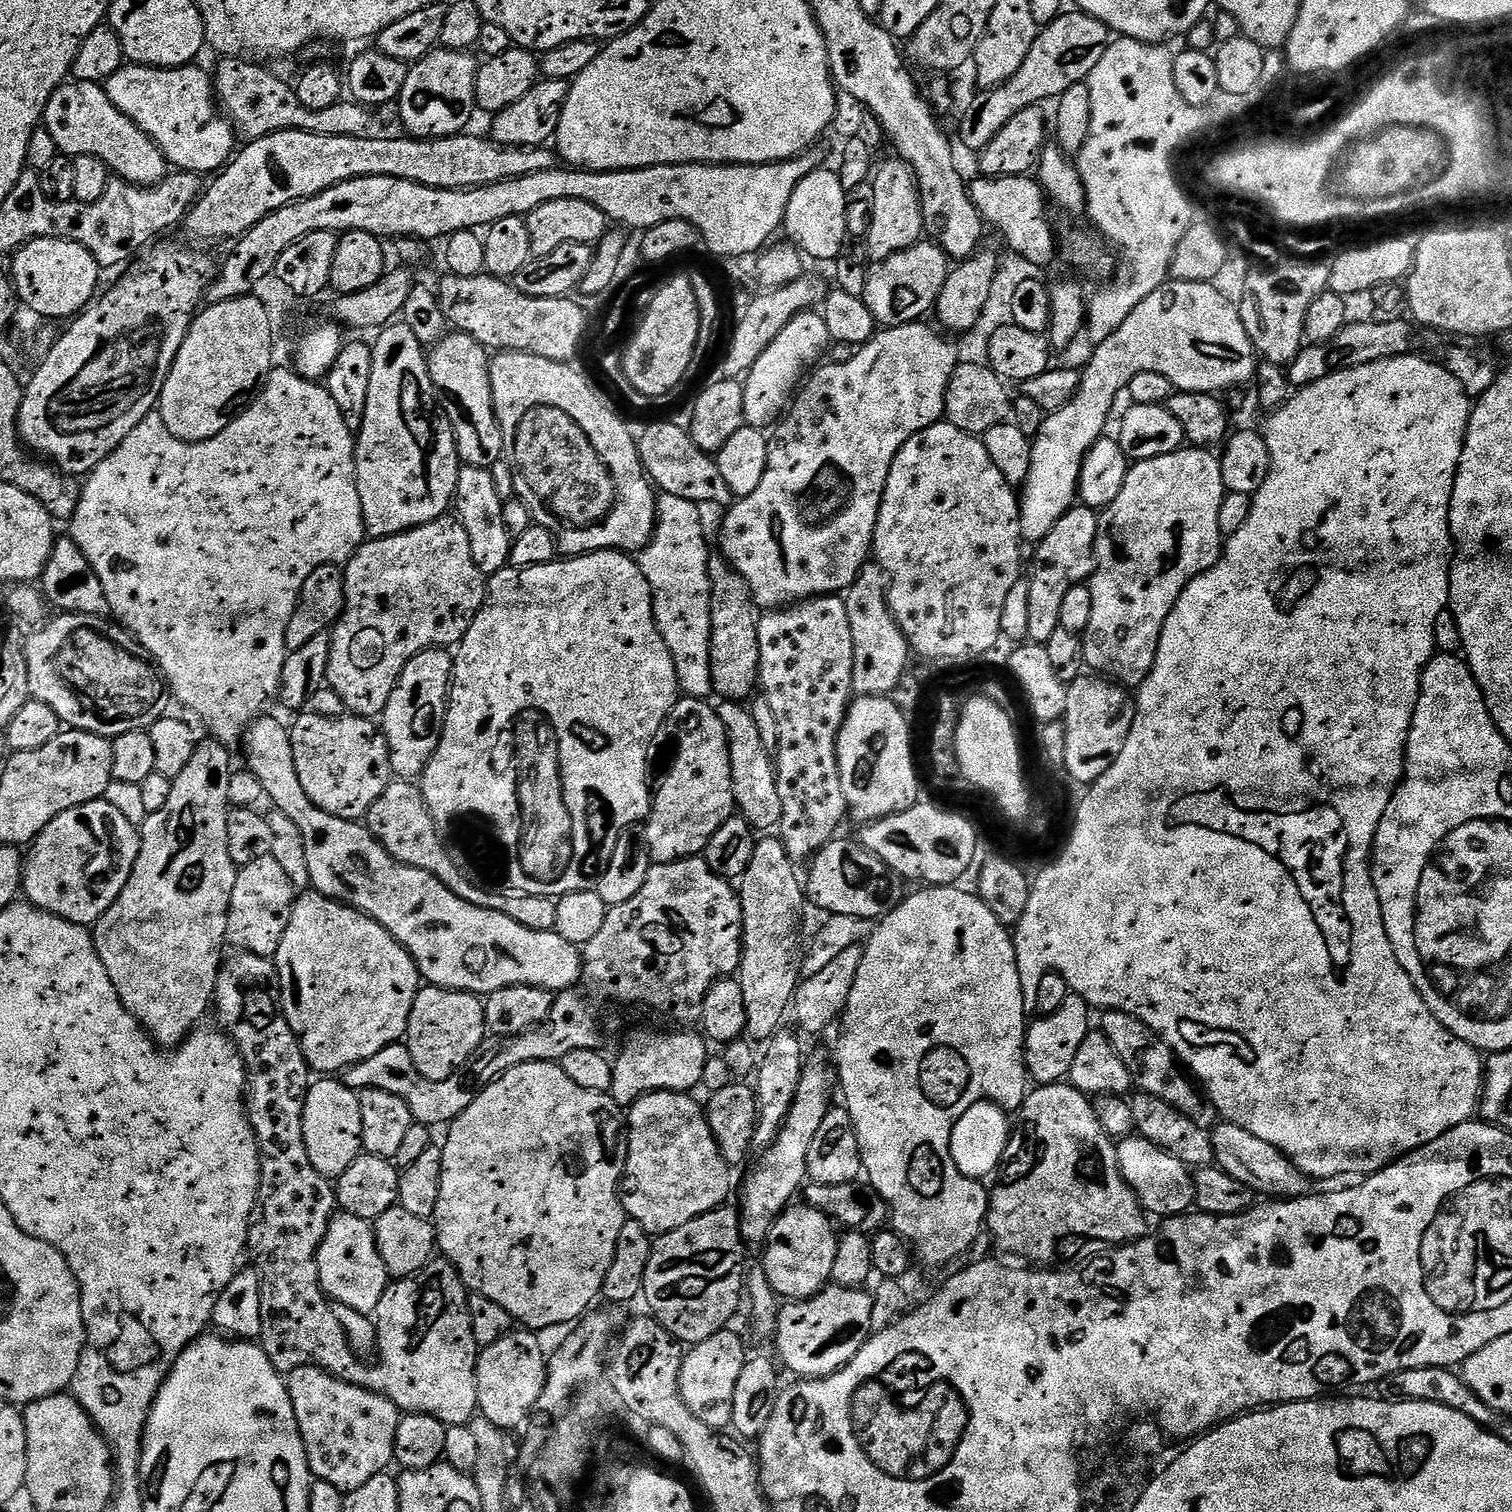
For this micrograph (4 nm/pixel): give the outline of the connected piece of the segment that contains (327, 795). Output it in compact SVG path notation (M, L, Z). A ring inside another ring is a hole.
M304 710L297 716L300 717L296 721L291 721L290 731L294 746L294 770L298 770L298 782L302 782L302 790L306 790L310 802L326 810L326 814L357 822L363 821L370 806L374 806L374 802L382 798L386 786L394 779L390 766L390 750L381 725L375 719L351 714L338 718L322 718L318 714Z

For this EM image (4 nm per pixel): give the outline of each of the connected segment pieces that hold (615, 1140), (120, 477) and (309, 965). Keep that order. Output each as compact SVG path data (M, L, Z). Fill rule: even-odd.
M530 1062L522 1066L514 1066L514 1070L502 1074L493 1084L486 1086L486 1090L482 1090L482 1094L478 1094L478 1098L474 1098L474 1103L467 1110L462 1110L462 1114L457 1120L453 1120L451 1124L447 1125L446 1132L448 1132L448 1137L442 1141L444 1150L442 1154L442 1186L438 1190L438 1206L434 1217L436 1243L443 1259L454 1265L456 1273L460 1276L460 1281L463 1282L469 1293L490 1298L490 1302L498 1302L498 1306L502 1306L502 1310L506 1310L506 1314L510 1314L513 1321L525 1329L537 1330L544 1327L558 1326L559 1324L575 1325L593 1307L591 1304L595 1302L596 1296L598 1300L598 1297L603 1293L606 1270L610 1270L610 1262L614 1262L614 1250L618 1246L618 1234L622 1230L626 1219L624 1201L622 1199L622 1109L620 1105L607 1092L582 1090L582 1086L577 1086L566 1075L566 1070L562 1070L559 1063Z
M276 366L273 367L266 383L263 385L262 391L253 399L252 403L233 418L230 426L226 426L226 430L222 430L222 434L218 434L206 442L194 442L191 444L190 442L182 442L182 438L174 438L174 434L170 434L170 429L166 426L166 422L162 422L159 411L153 410L146 418L142 418L142 422L138 422L138 426L134 426L134 430L130 430L130 434L126 434L123 442L109 456L105 456L102 462L98 462L98 466L94 471L88 473L83 481L80 502L76 507L76 513L71 518L70 527L72 527L70 539L80 547L82 554L86 554L90 566L94 566L94 570L102 582L102 590L106 590L106 598L108 599L111 615L123 627L127 628L135 636L136 641L152 655L153 661L156 667L160 669L171 695L175 699L177 696L208 727L207 735L211 739L216 740L219 744L239 745L243 741L244 733L247 732L250 725L259 716L265 715L271 709L268 707L271 706L272 699L275 701L279 697L282 670L286 666L286 658L289 653L286 646L286 626L290 626L290 614L294 614L294 606L302 594L302 586L306 586L306 578L310 578L310 574L314 574L314 570L318 570L318 566L326 566L327 564L343 566L347 564L349 558L360 549L360 545L366 539L364 515L362 514L362 498L358 494L358 486L356 485L356 438L350 430L350 426L346 426L346 418L342 418L342 410L338 410L338 402L334 402L334 398L330 398L327 387L323 383L307 380L305 376L299 376L291 367L280 368L280 366ZM132 568L136 568L136 572L140 572L140 592L136 592L136 596L124 596L124 600L128 600L128 604L120 604L120 596L116 596L116 580L128 580L128 572L132 572Z
M315 890L297 895L290 926L282 934L282 946L274 957L280 979L280 1005L290 1030L302 1046L309 1069L316 1074L340 1074L366 1058L374 1058L386 1046L407 1037L410 1010L422 987L422 977L412 955L374 918L340 904Z

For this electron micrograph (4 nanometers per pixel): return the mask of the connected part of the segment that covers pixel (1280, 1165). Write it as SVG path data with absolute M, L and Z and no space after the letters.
M1227 1122L1217 1123L1210 1135L1214 1146L1215 1167L1238 1178L1238 1182L1246 1185L1257 1197L1296 1200L1300 1196L1309 1195L1310 1177L1298 1170L1298 1166L1294 1166L1286 1154L1270 1146L1270 1142L1262 1142L1262 1138L1250 1134L1250 1130L1242 1130L1242 1126Z

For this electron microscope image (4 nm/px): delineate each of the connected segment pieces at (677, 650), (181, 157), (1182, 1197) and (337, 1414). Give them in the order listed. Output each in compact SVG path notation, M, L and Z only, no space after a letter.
M661 495L656 501L656 531L638 556L642 574L646 574L652 587L654 618L670 650L670 658L674 658L680 691L696 700L711 697L714 692L710 662L712 579L708 573L708 540L704 537L700 512L701 505L686 498Z
M128 62L102 87L110 102L151 136L173 169L216 174L237 151L238 133L232 121L218 111L213 77L196 67L191 63L183 68L147 68L145 64Z
M1139 1134L1119 1141L1116 1144L1116 1153L1122 1174L1128 1185L1136 1191L1145 1213L1153 1217L1171 1218L1185 1215L1193 1207L1196 1198L1192 1185L1193 1173L1182 1162L1178 1162L1178 1158L1166 1154Z
M310 1366L287 1373L286 1383L315 1479L330 1482L347 1494L370 1482L374 1474L389 1471L394 1460L394 1434L398 1434L402 1415L396 1403L380 1392L342 1382Z

